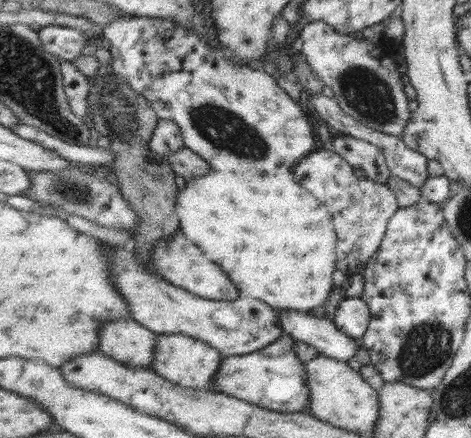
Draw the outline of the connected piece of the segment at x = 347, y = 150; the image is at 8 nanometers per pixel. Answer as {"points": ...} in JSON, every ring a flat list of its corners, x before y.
{"points":[[333,133,331,141,332,151,342,156,352,168,360,168,360,170,364,170,366,179,386,185,391,174,388,171,388,167,386,167,386,163,384,163,384,156,382,156,377,146,348,135,337,133]]}

